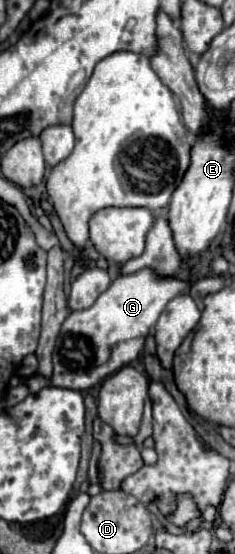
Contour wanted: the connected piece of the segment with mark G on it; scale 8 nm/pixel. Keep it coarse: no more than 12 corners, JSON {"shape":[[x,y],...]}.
{"shape":[[119,276],[65,318],[51,384],[87,390],[133,362],[187,282]]}

